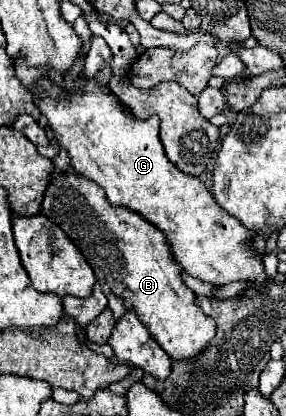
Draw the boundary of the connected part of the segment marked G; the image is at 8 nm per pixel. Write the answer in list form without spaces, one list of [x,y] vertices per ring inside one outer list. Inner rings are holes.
[[[96,75],[94,79],[88,79],[84,91],[72,89],[70,97],[64,93],[60,99],[50,99],[50,97],[38,99],[38,109],[48,117],[50,129],[54,131],[56,141],[68,151],[72,171],[98,183],[104,189],[106,199],[112,205],[128,207],[130,211],[142,215],[148,223],[158,227],[166,235],[166,243],[170,245],[174,261],[182,265],[186,273],[190,273],[192,277],[204,283],[210,283],[212,287],[222,287],[226,283],[244,281],[246,287],[254,289],[256,293],[268,293],[266,281],[270,277],[264,271],[262,255],[254,251],[254,245],[252,245],[254,233],[246,229],[236,217],[226,213],[214,201],[212,193],[198,177],[190,177],[174,169],[174,165],[166,161],[166,155],[164,155],[164,149],[158,137],[158,129],[160,129],[158,117],[138,121],[132,115],[128,115],[122,109],[118,97],[110,93],[110,89],[106,87],[106,81],[100,75]]]

